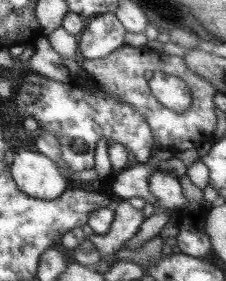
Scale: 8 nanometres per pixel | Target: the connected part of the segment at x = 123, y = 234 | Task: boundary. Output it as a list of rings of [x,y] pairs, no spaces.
[[[117,200],[113,206],[113,219],[105,235],[88,232],[86,238],[99,251],[102,260],[108,260],[112,253],[137,233],[144,220],[143,212],[129,205],[128,200]]]

